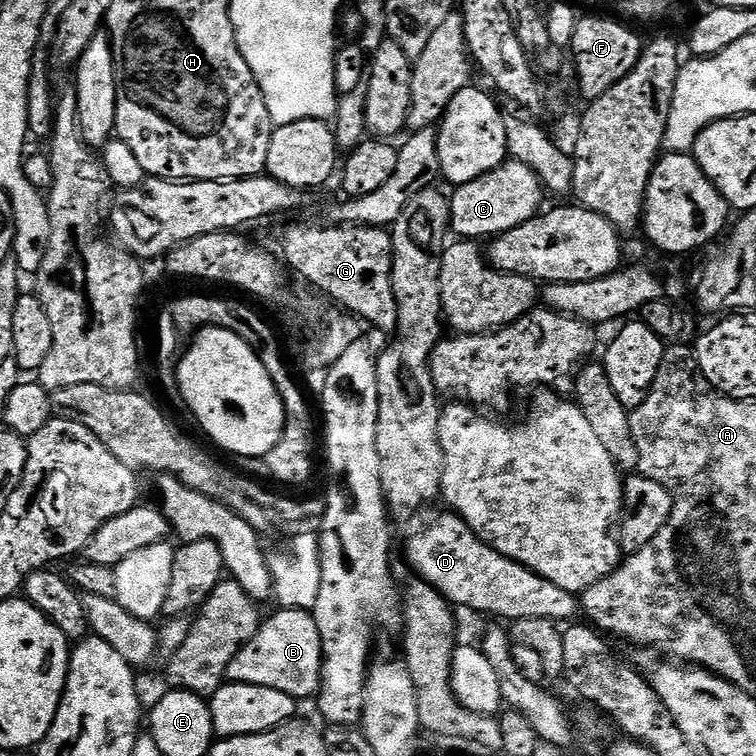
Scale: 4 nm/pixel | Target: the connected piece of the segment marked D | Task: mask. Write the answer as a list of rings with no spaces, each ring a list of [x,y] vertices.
[[[447,515],[438,517],[436,524],[422,529],[417,536],[409,538],[408,560],[412,563],[413,570],[416,571],[413,573],[441,592],[449,604],[457,609],[469,608],[472,612],[489,612],[492,616],[501,616],[502,619],[508,620],[507,622],[526,618],[542,618],[557,622],[563,622],[563,620],[572,622],[577,619],[578,600],[573,593],[562,590],[562,586],[554,586],[554,582],[542,578],[528,568],[523,568],[518,562],[506,558],[498,550],[494,550],[483,540],[478,539],[472,532],[472,527],[461,516]]]

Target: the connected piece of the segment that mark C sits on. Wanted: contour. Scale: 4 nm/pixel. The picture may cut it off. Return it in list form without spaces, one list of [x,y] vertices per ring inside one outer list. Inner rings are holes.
[[[509,159],[507,162],[499,164],[493,172],[482,174],[482,178],[474,178],[474,182],[459,185],[453,192],[456,193],[451,193],[450,196],[451,231],[455,235],[457,232],[457,237],[477,242],[483,241],[483,236],[495,238],[504,232],[522,226],[527,220],[533,220],[541,211],[540,203],[546,198],[544,185],[540,183],[534,170],[515,159]]]

